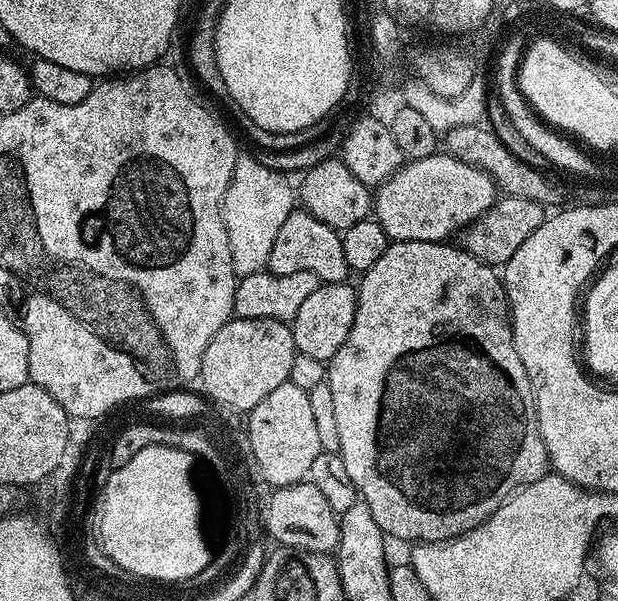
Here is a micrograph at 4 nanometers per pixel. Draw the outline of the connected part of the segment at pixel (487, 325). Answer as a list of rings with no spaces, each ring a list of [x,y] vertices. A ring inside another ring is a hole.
[[[396,240],[388,243],[385,254],[377,258],[369,270],[358,277],[357,314],[353,318],[353,330],[349,338],[341,342],[341,350],[333,354],[326,365],[326,384],[333,390],[333,407],[337,410],[337,438],[341,438],[338,454],[345,462],[345,470],[353,481],[358,499],[369,506],[373,522],[383,532],[384,537],[395,540],[411,540],[420,544],[440,544],[442,540],[452,540],[454,536],[465,536],[481,522],[485,522],[501,507],[513,493],[526,484],[537,482],[548,475],[549,461],[547,447],[541,438],[539,423],[535,417],[535,399],[517,354],[515,335],[511,329],[511,310],[507,302],[507,292],[503,288],[500,273],[492,265],[473,258],[461,246],[454,243],[417,242],[416,240]]]

